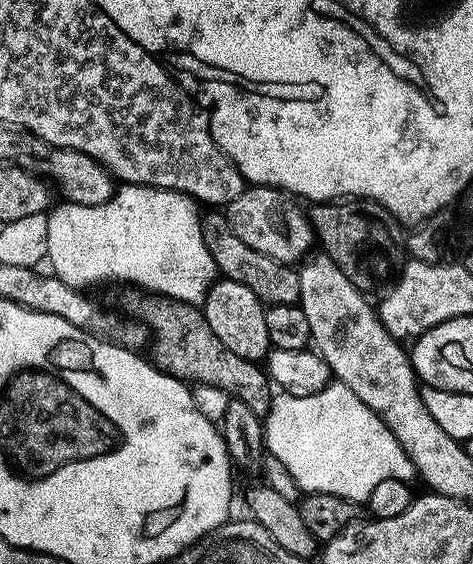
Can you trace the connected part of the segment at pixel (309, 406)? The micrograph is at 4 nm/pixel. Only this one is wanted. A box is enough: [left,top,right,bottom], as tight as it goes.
[264,381,416,501]

